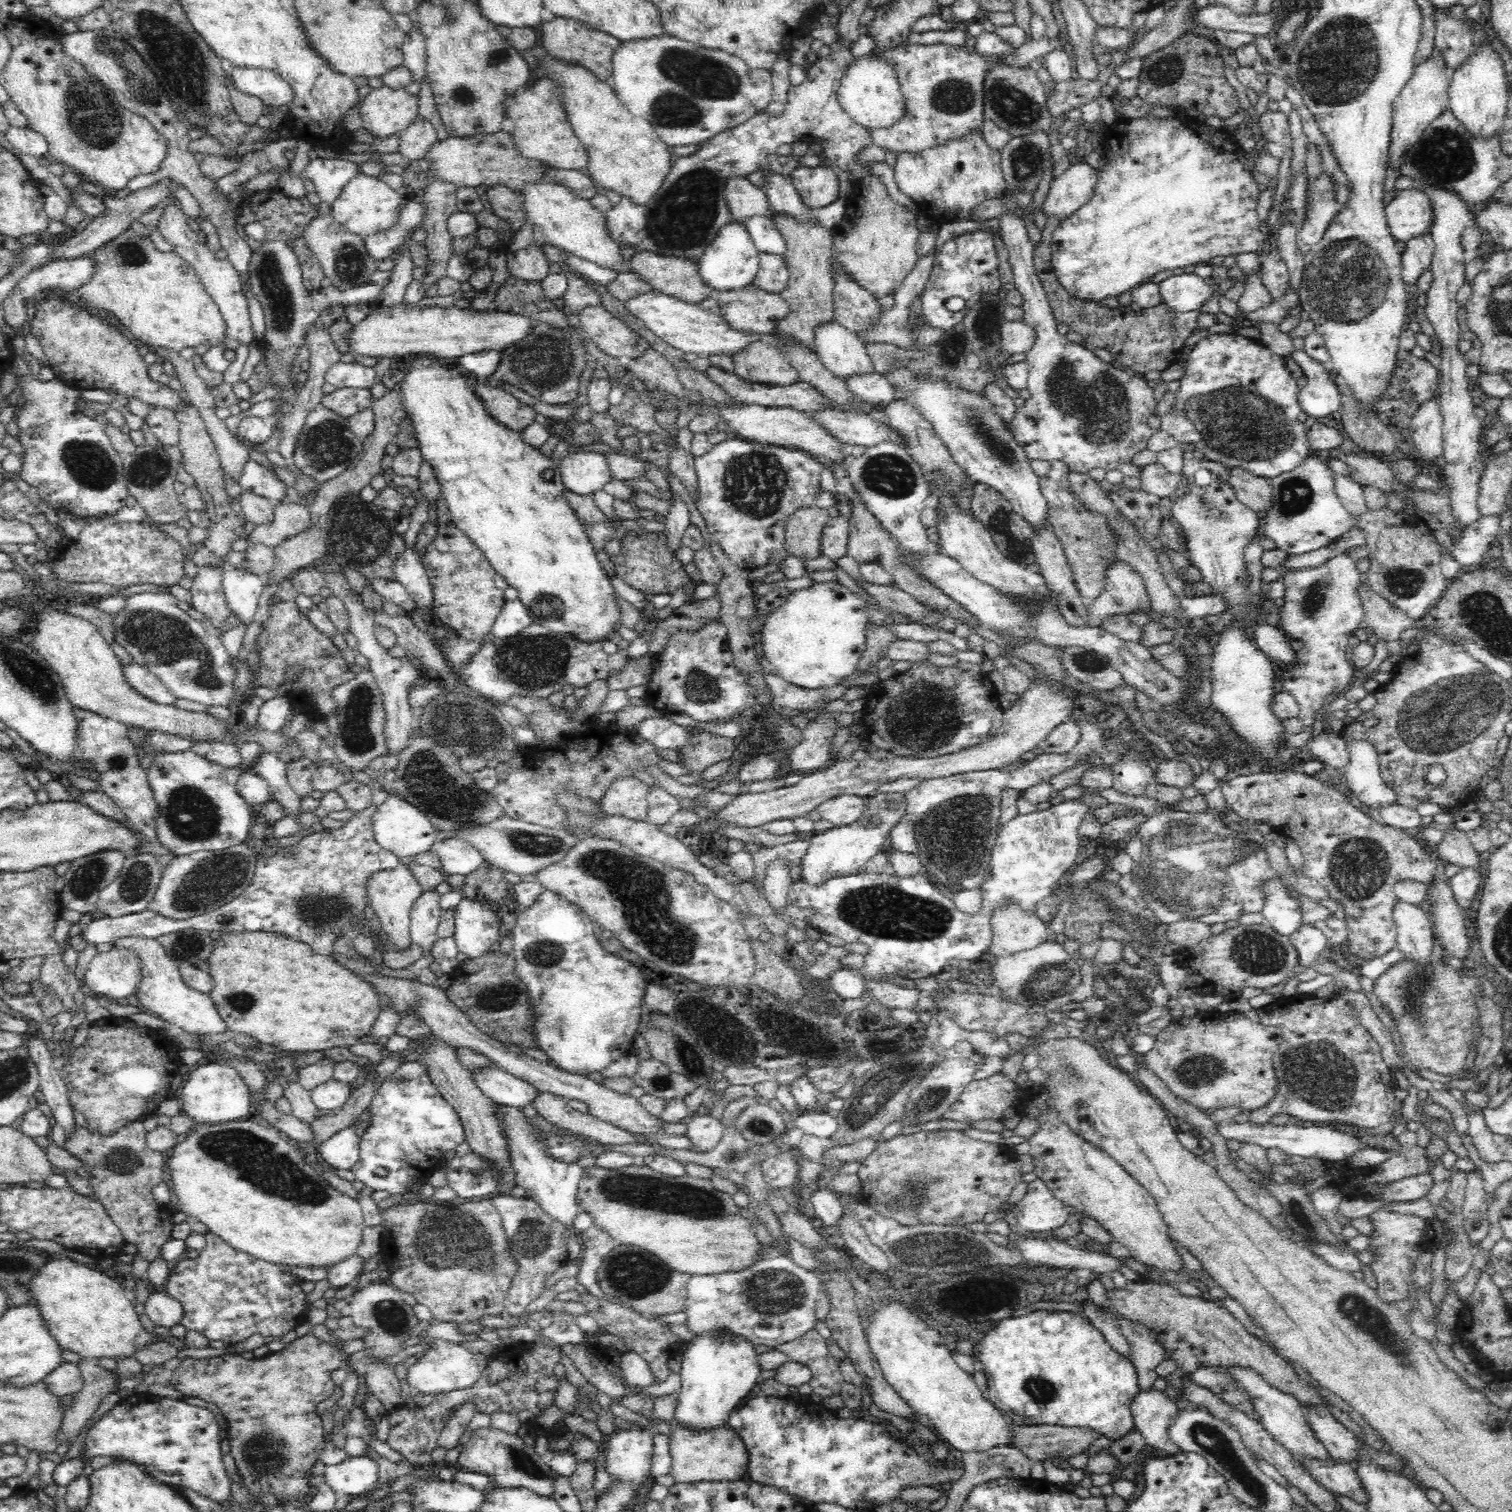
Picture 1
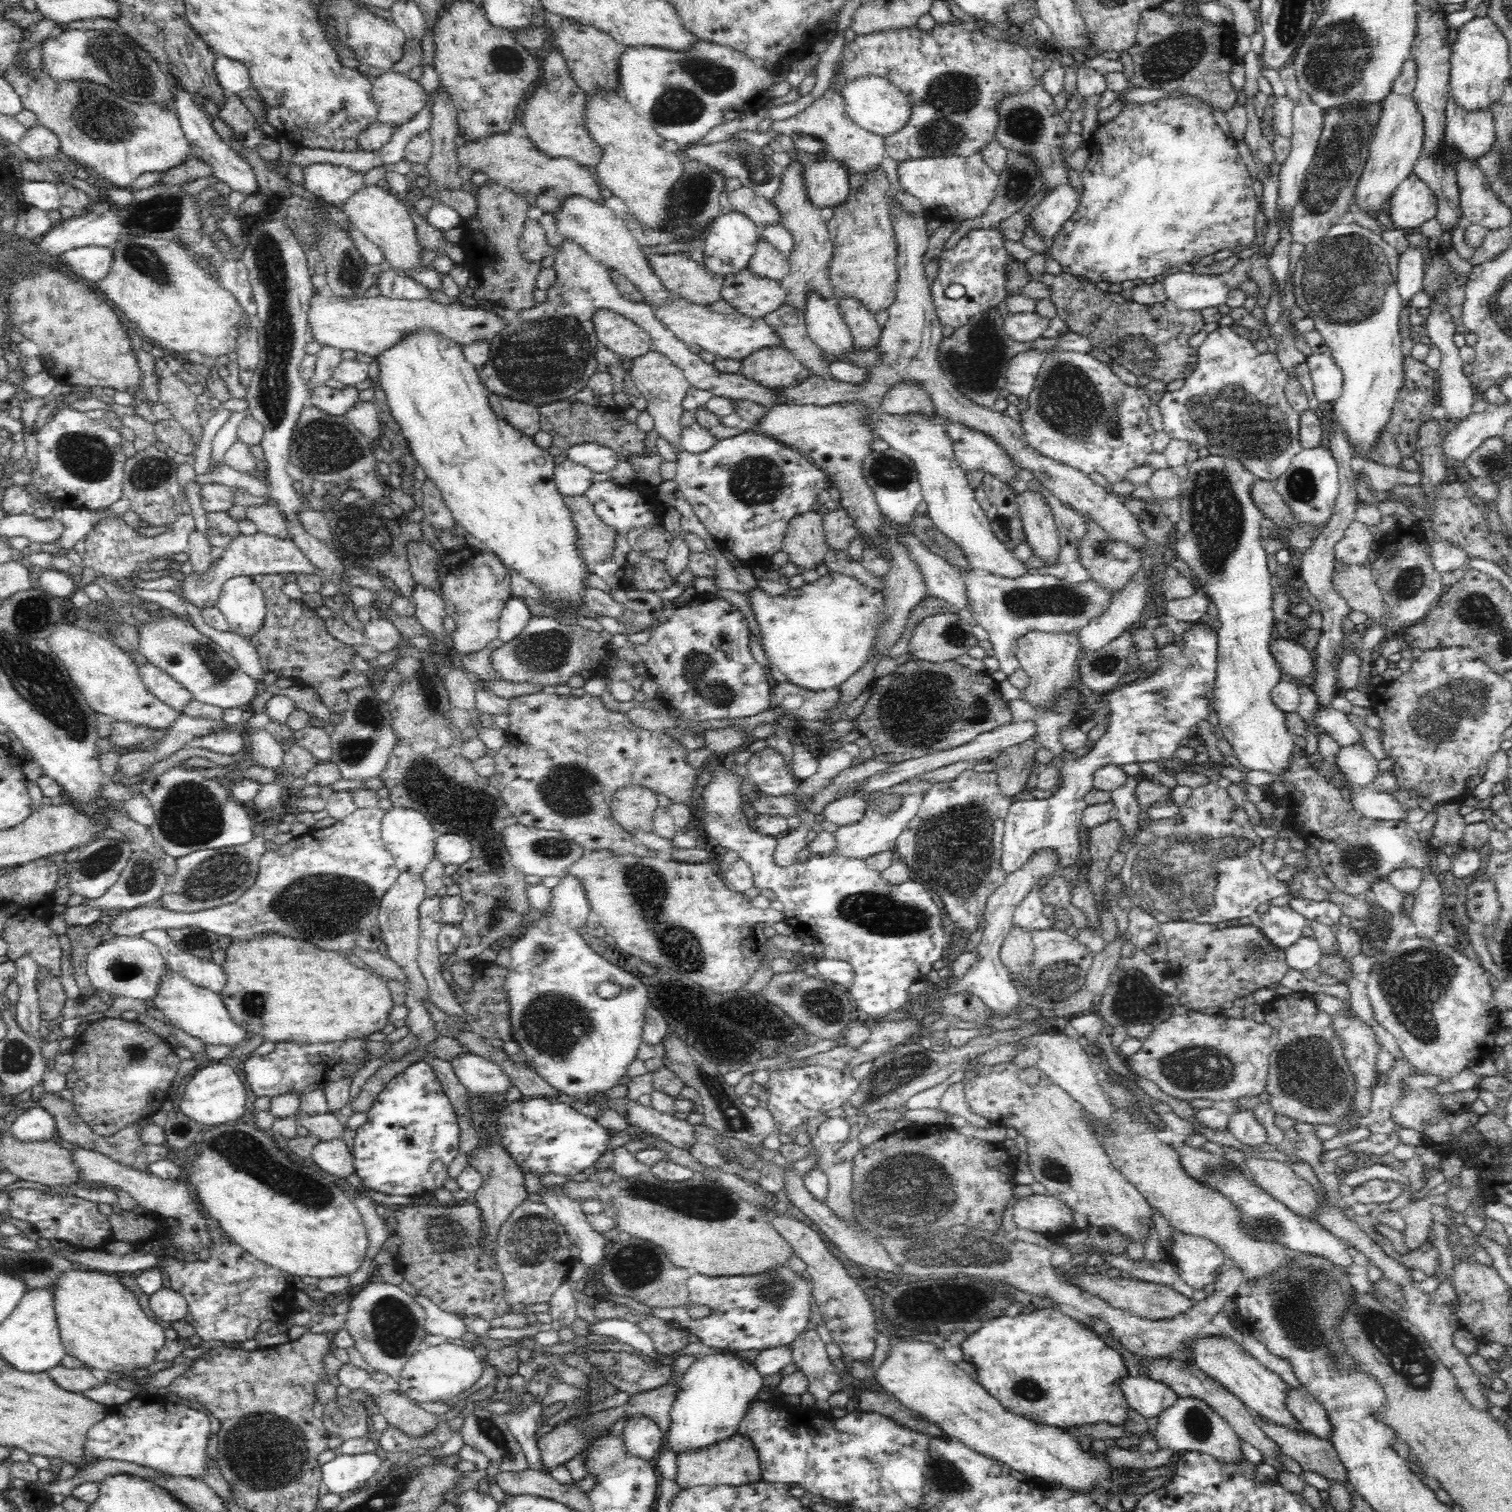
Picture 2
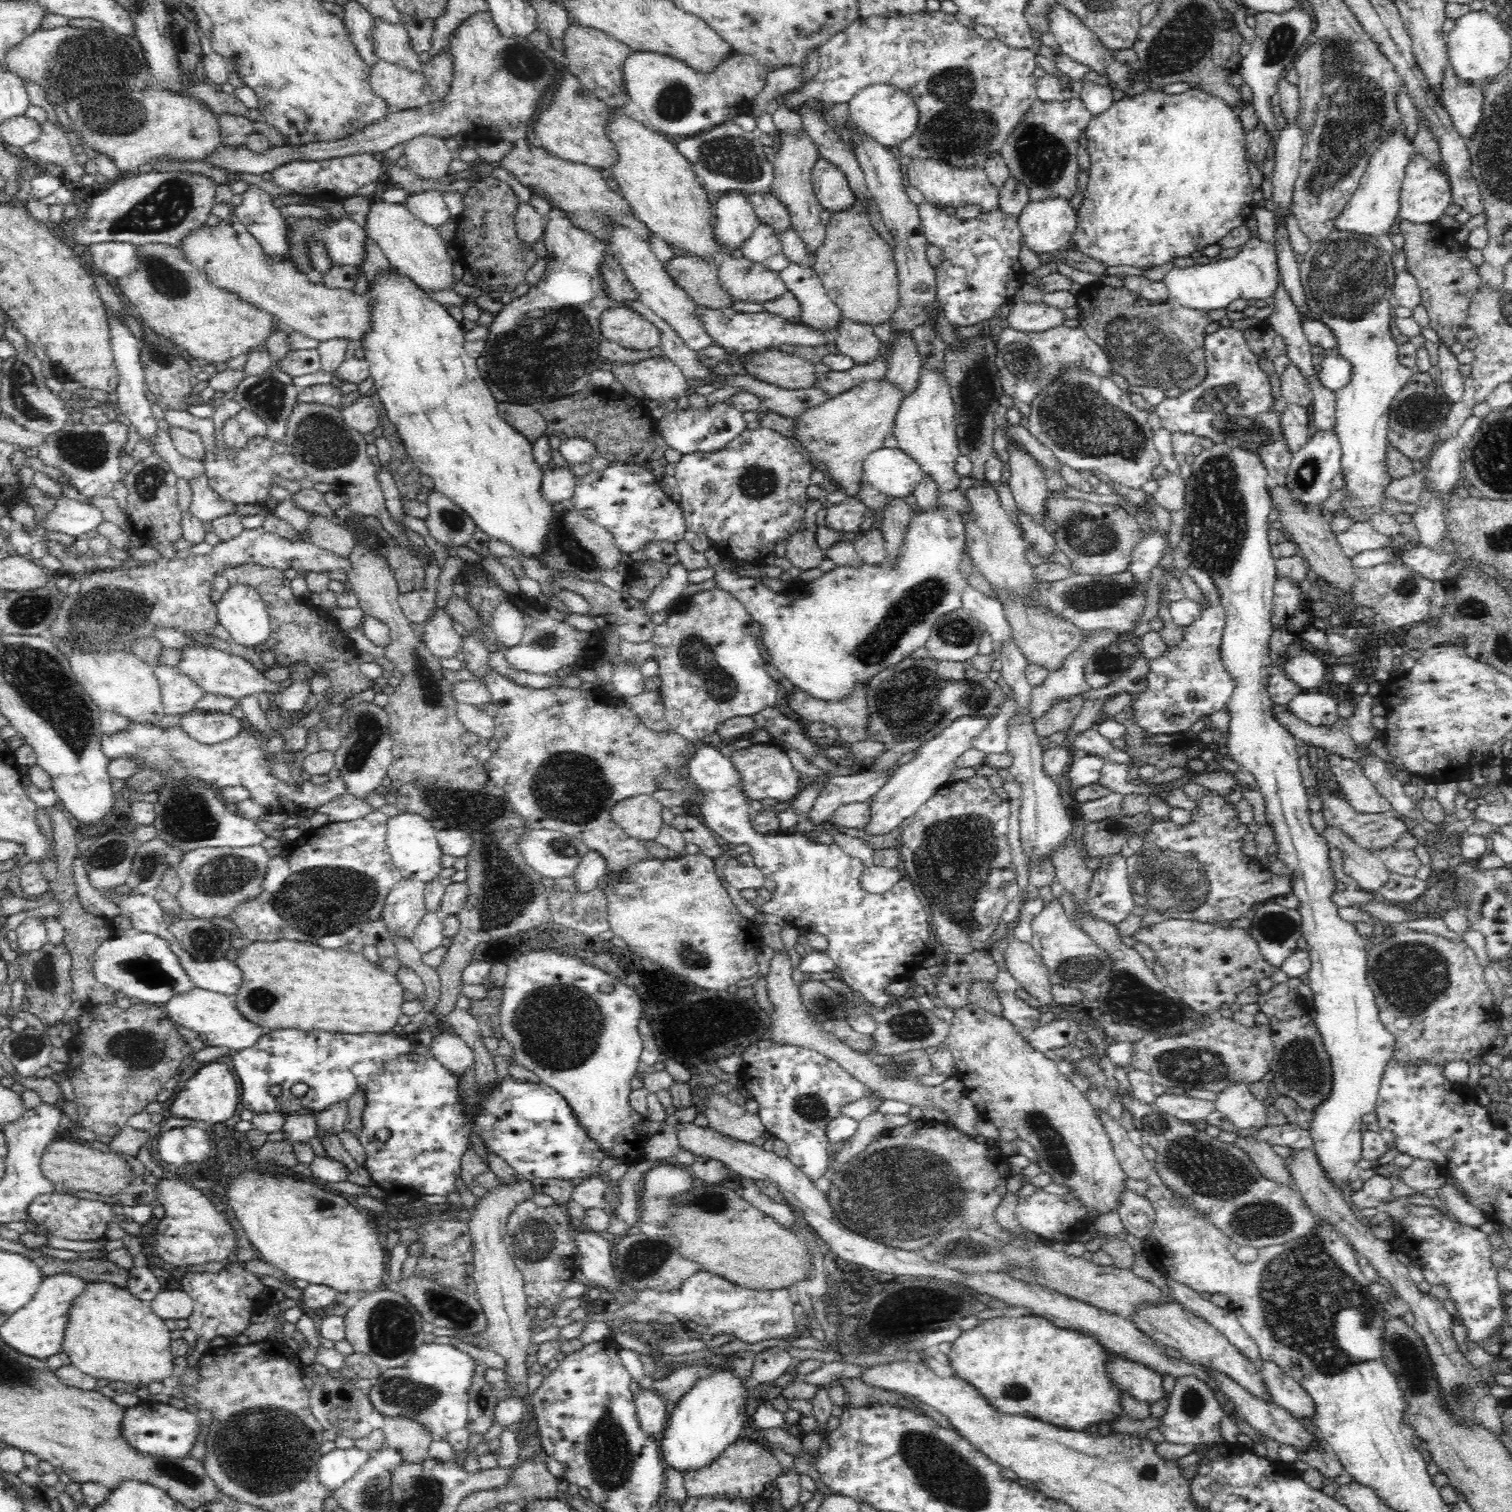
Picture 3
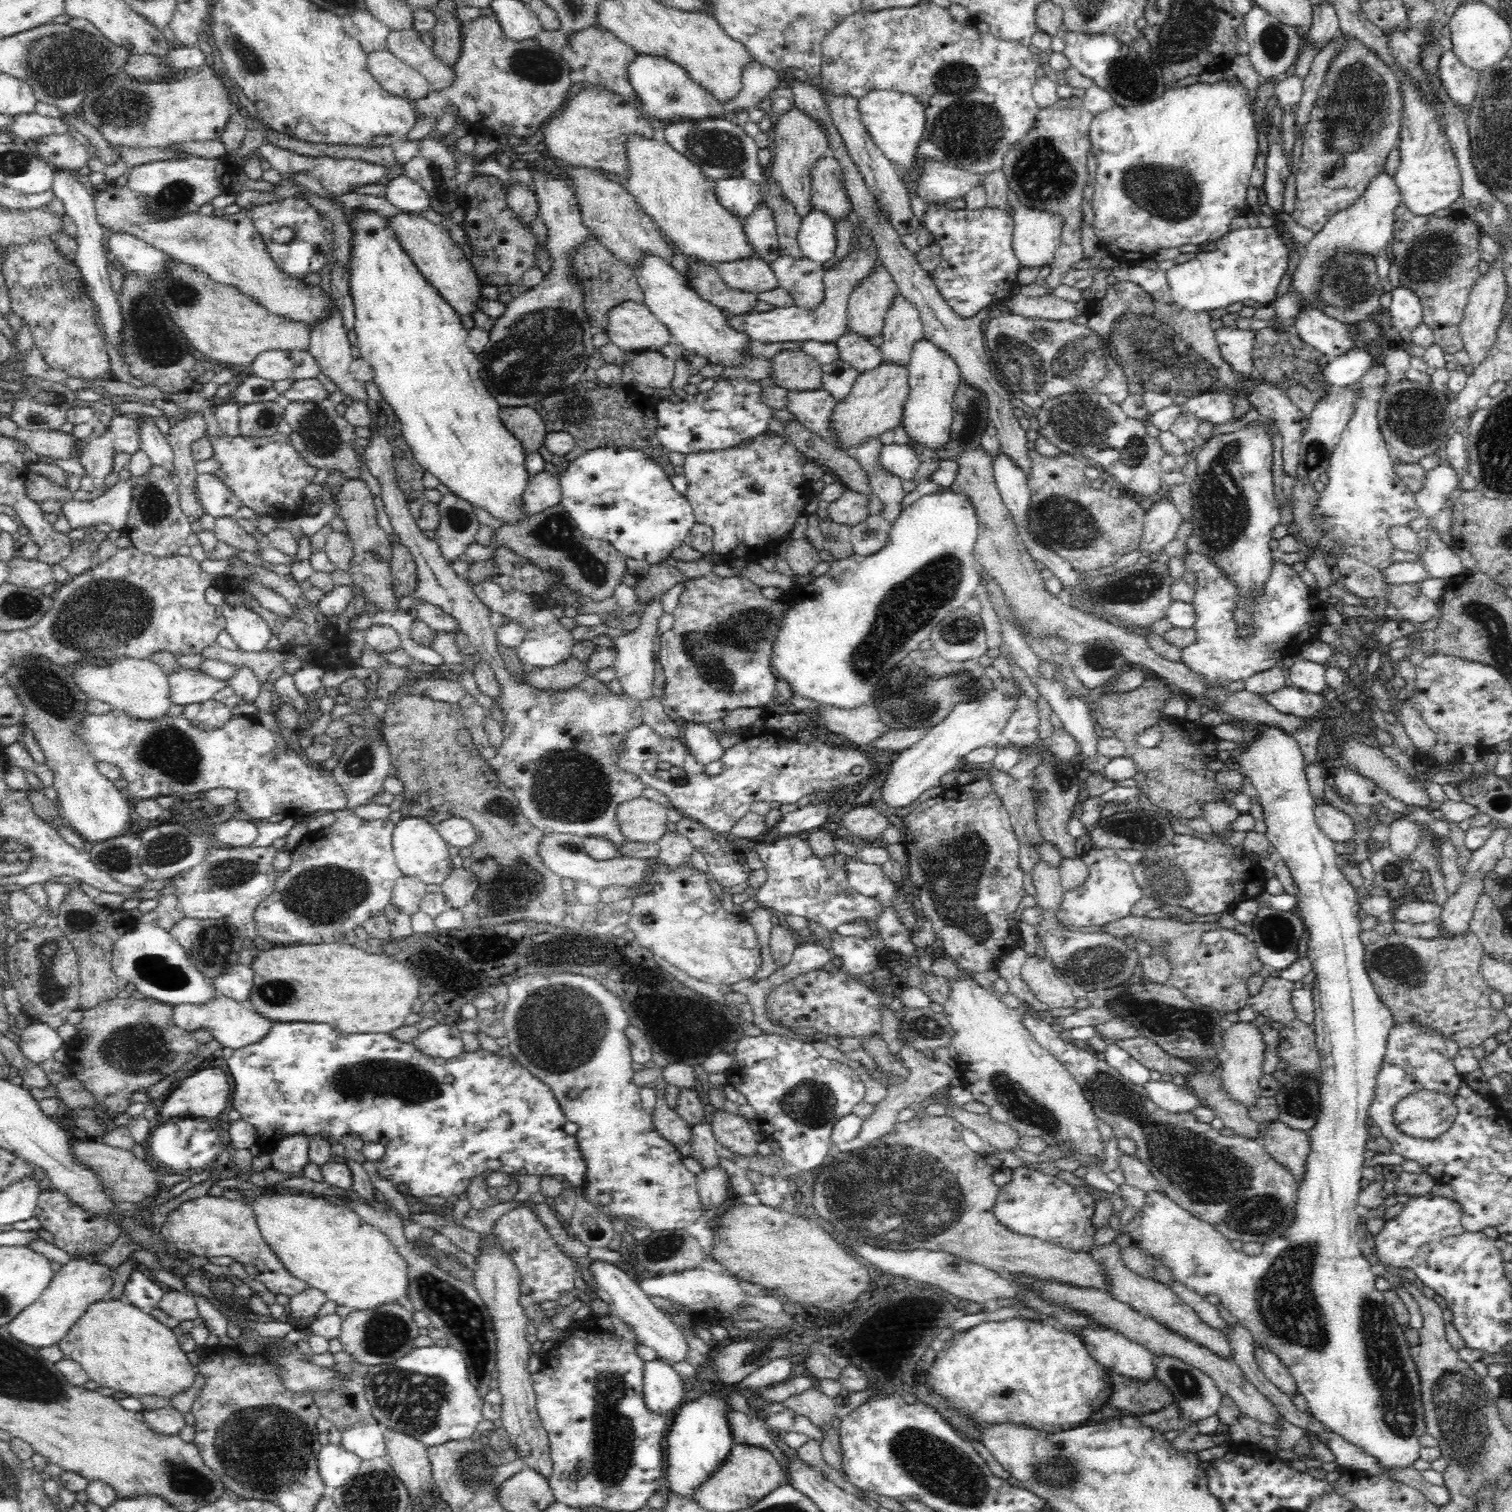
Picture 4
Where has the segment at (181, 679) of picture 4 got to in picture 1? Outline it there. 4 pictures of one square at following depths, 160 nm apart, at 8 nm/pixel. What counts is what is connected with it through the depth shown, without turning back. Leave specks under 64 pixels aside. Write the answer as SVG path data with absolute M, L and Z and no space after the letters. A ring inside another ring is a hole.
M128 664L122 670L126 683L146 698L167 705L174 705L174 702L177 701L177 698L172 697L170 691L162 684L162 680L146 667L138 664Z

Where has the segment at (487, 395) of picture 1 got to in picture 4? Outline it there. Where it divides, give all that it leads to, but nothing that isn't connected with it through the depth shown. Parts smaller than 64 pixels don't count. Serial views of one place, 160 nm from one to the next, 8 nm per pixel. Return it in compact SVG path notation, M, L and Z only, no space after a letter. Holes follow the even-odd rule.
M502 407L499 416L504 427L522 443L526 455L537 452L544 445L548 434L546 424L533 407Z

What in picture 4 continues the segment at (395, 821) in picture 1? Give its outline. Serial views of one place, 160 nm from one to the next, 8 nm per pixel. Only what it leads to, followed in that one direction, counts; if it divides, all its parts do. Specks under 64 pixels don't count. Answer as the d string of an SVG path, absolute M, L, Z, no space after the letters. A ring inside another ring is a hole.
M406 816L394 823L393 852L403 876L416 878L426 885L442 885L455 868L449 852L449 845L440 833L422 816Z

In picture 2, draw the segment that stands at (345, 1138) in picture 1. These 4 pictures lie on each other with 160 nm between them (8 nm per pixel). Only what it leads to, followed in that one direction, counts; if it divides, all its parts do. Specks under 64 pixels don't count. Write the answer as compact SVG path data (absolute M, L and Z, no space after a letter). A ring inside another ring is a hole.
M343 1138L319 1142L313 1149L311 1162L327 1176L338 1182L355 1172L355 1160L350 1154Z

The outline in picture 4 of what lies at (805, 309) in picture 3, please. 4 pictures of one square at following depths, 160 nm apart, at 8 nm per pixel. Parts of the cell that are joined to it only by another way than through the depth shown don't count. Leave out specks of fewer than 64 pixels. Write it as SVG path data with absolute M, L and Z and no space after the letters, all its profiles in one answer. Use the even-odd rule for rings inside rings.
M779 256L769 265L779 286L795 300L795 306L810 310L821 304L825 289L821 264L806 258Z

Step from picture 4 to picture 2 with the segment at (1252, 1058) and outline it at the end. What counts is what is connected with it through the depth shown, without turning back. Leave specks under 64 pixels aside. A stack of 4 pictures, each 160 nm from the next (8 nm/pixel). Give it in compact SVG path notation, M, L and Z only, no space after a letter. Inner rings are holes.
M1236 1107L1235 1113L1229 1114L1228 1126L1230 1133L1244 1145L1255 1148L1267 1142L1266 1128L1256 1119L1252 1109Z

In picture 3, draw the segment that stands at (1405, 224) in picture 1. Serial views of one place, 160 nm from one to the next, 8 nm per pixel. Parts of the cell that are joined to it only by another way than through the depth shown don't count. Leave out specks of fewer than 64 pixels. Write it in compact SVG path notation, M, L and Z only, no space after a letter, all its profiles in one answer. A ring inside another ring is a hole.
M1416 151L1406 166L1406 172L1401 182L1399 194L1399 220L1410 221L1414 224L1431 223L1437 221L1439 216L1445 214L1448 205L1453 202L1450 181L1445 172L1437 170L1435 166L1426 161L1422 153Z

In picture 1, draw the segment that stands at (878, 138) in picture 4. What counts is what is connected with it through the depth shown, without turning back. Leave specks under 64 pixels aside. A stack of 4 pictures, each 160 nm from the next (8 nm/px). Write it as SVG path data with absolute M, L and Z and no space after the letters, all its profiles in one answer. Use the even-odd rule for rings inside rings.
M864 55L850 62L840 80L837 97L839 104L856 124L871 130L894 126L906 110L893 65L878 55Z

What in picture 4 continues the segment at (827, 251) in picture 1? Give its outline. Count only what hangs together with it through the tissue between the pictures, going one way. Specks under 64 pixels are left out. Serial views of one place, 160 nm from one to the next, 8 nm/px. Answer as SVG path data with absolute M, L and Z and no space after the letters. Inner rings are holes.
M796 106L784 113L776 124L772 125L774 127L772 130L774 138L771 141L772 168L768 168L768 171L772 172L772 178L782 186L786 200L790 201L800 217L804 218L812 211L810 210L812 170L819 159L829 154L826 129Z

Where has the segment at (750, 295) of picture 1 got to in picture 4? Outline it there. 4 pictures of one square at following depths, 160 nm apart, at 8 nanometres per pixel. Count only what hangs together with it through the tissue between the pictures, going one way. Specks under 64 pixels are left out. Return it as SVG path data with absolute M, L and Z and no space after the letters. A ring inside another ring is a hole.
M758 256L713 265L722 280L733 289L758 294L779 287L770 265Z

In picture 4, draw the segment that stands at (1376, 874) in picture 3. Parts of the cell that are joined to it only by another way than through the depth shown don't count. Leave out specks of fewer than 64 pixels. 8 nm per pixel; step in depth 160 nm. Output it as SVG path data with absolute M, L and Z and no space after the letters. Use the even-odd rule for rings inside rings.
M1324 797L1315 798L1314 810L1317 825L1330 840L1354 841L1354 822L1348 814L1329 804Z

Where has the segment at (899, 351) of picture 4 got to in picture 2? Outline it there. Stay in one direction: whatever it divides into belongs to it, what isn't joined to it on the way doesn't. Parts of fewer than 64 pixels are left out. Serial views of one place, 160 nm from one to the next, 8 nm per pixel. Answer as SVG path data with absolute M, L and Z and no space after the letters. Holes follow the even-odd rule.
M902 382L886 394L880 412L894 416L922 414L932 418L935 407L921 385L915 385L915 382Z

